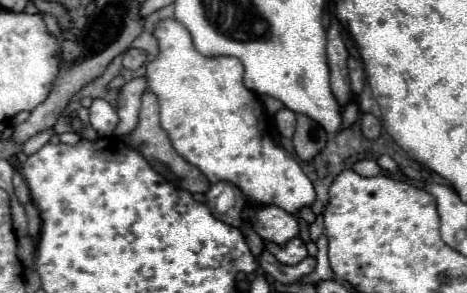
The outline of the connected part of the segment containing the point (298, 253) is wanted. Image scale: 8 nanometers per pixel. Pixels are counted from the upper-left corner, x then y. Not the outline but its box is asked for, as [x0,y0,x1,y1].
[265,237,307,265]

